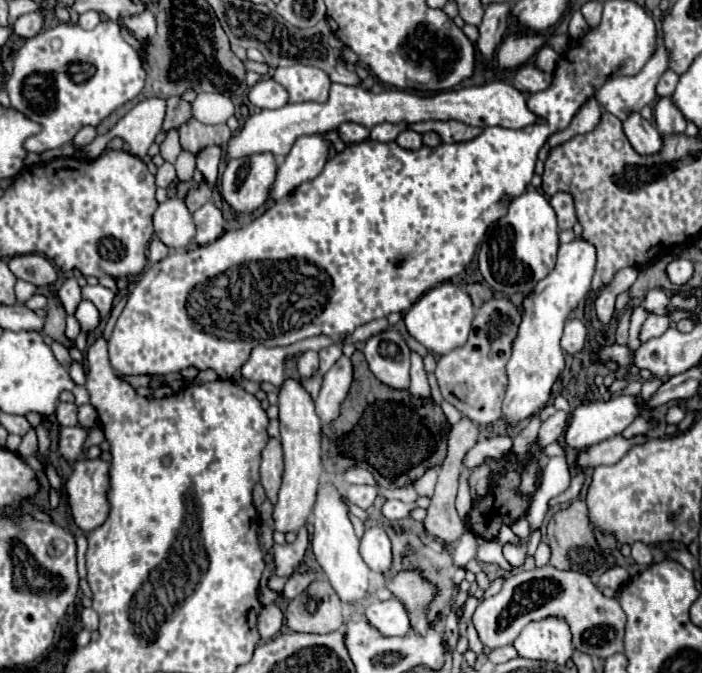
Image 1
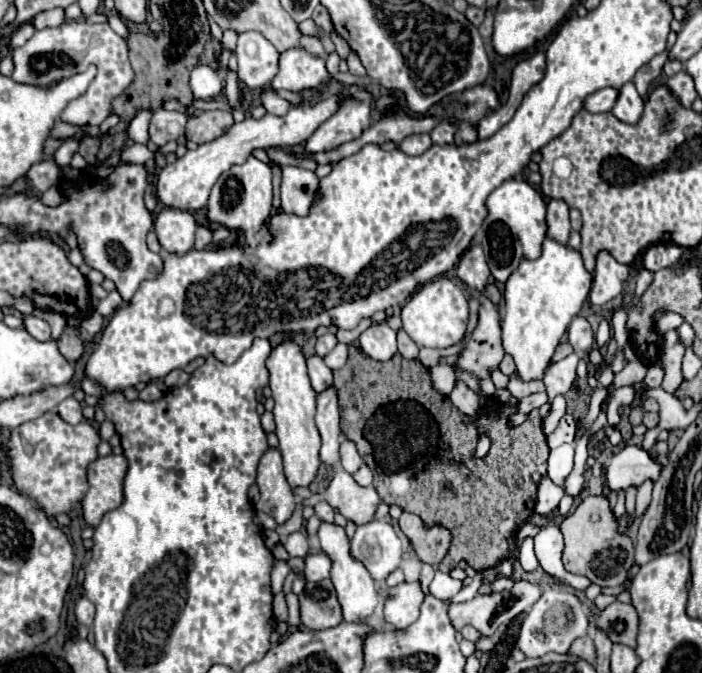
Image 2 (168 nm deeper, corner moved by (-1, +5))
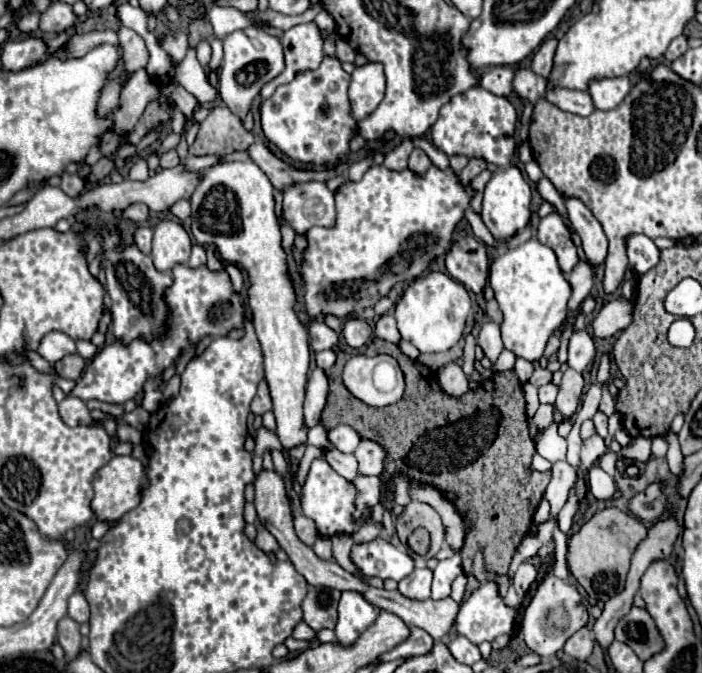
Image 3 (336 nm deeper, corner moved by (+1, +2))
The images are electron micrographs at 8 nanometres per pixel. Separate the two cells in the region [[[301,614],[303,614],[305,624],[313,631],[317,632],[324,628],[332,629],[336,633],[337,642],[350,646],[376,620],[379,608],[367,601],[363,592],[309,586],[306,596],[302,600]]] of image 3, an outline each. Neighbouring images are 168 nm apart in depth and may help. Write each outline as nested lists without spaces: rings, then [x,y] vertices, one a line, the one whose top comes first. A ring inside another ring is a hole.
[[[309,586],[301,604],[303,621],[313,631],[334,629],[338,622],[337,605],[341,596],[339,589]]]
[[[341,591],[337,605],[338,622],[333,629],[337,642],[350,646],[379,615],[379,608],[366,600],[363,592]]]

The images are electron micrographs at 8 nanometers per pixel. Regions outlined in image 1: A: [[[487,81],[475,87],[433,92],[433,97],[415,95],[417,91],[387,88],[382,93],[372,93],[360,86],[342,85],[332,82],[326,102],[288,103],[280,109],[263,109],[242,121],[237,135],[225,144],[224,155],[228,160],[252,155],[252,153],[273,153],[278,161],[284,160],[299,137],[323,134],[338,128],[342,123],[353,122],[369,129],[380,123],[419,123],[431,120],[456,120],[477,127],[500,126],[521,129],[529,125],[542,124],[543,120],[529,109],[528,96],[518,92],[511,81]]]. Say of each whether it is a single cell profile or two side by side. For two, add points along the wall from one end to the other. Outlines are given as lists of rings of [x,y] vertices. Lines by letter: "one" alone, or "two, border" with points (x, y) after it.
A: one

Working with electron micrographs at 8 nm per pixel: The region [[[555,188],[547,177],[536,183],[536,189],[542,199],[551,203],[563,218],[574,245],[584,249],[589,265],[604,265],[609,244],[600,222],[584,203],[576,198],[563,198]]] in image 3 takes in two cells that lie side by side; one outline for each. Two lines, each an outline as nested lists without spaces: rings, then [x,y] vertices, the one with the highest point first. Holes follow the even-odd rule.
[[[547,177],[542,178],[536,183],[536,189],[542,199],[551,203],[555,207],[557,213],[559,213],[563,218],[566,227],[568,227],[568,230],[570,231],[570,237],[572,237],[574,245],[577,247],[582,246],[582,239],[580,239],[580,236],[575,232],[573,225],[571,225],[572,222],[570,221],[565,207],[565,198],[563,198],[555,188],[556,187],[552,185],[551,181]]]
[[[565,197],[566,210],[574,230],[582,239],[582,249],[592,267],[604,265],[608,251],[608,239],[594,214],[576,198]]]

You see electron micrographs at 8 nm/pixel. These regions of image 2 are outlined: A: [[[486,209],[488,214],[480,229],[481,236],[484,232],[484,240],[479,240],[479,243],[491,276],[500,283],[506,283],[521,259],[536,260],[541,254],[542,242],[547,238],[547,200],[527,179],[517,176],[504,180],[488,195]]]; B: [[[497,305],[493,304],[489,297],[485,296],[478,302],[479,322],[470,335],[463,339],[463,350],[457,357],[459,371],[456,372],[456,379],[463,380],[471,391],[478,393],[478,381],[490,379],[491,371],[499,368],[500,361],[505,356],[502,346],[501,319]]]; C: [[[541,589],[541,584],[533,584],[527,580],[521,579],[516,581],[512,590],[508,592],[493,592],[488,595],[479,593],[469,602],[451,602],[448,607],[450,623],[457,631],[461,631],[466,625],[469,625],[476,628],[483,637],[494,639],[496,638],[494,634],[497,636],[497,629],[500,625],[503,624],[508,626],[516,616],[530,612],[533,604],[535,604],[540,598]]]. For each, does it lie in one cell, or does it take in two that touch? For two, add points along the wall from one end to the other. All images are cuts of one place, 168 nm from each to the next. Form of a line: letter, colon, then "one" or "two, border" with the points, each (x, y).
A: one
B: one
C: one

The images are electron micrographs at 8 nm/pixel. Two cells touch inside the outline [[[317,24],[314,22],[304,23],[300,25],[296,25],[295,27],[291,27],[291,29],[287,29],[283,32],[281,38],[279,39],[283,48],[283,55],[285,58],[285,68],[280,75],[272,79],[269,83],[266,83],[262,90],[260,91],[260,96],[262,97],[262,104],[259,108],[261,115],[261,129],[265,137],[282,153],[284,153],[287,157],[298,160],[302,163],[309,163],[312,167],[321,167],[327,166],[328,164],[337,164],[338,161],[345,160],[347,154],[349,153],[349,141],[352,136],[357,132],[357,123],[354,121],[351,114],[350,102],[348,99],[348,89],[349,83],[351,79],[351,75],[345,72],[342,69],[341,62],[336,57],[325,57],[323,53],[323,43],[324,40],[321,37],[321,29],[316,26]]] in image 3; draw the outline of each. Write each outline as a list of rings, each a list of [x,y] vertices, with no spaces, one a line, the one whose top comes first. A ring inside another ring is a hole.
[[[314,22],[291,27],[279,39],[283,48],[285,68],[280,75],[266,83],[260,91],[262,101],[269,99],[280,85],[292,82],[296,75],[314,71],[324,59],[321,29]]]
[[[324,56],[318,69],[296,75],[292,82],[280,85],[269,99],[263,100],[259,108],[263,134],[287,157],[309,163],[312,167],[337,164],[345,160],[349,153],[349,141],[357,132],[357,123],[352,117],[348,99],[350,79],[351,75],[342,69],[336,57]]]

